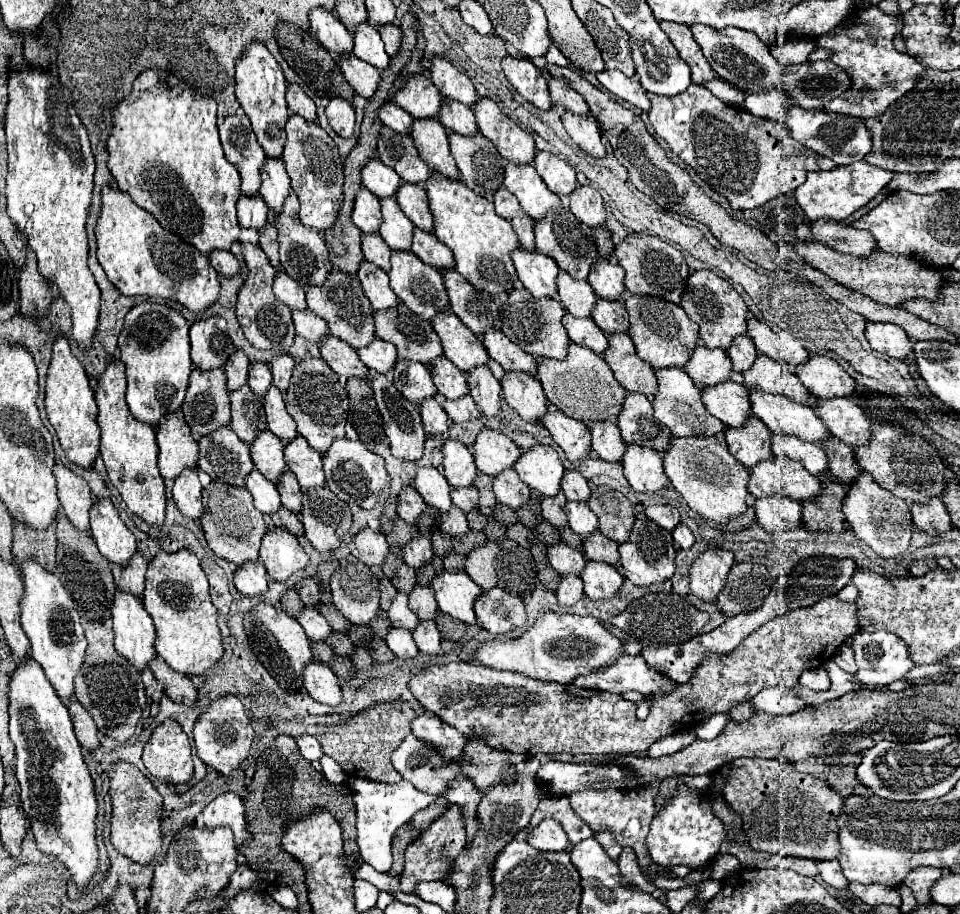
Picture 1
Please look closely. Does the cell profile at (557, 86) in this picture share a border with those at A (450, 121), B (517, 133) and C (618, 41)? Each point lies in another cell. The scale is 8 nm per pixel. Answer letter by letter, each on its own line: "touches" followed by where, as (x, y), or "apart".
A: apart
B: apart
C: apart

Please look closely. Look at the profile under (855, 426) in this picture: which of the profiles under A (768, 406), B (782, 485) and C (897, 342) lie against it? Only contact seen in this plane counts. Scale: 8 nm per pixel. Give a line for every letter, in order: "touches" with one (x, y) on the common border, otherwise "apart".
A: touches (823, 422)
B: apart
C: apart

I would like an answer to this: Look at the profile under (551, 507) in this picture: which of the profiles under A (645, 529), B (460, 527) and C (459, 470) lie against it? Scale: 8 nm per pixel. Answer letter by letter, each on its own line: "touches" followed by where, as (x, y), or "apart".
A: apart
B: apart
C: apart

